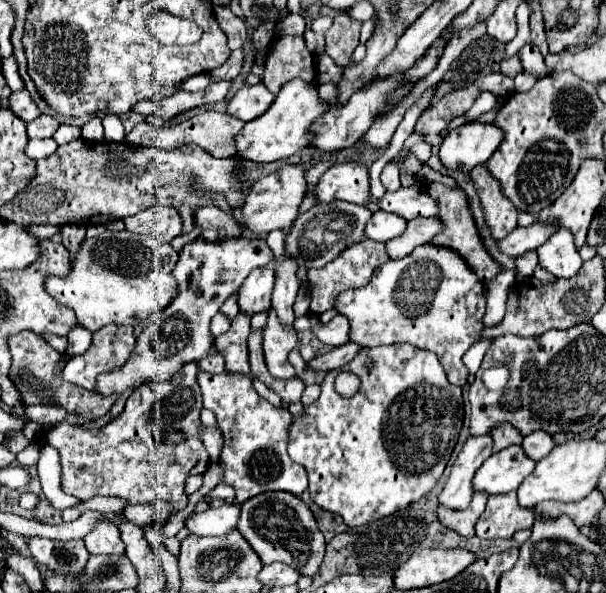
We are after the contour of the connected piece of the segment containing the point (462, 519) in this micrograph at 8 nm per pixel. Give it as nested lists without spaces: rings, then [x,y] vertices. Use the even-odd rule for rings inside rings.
[[[477,492],[473,496],[473,502],[469,508],[451,510],[447,506],[439,506],[437,516],[447,528],[459,532],[461,536],[475,536],[475,524],[479,520],[479,516],[485,512],[485,504],[487,504],[487,494]]]

